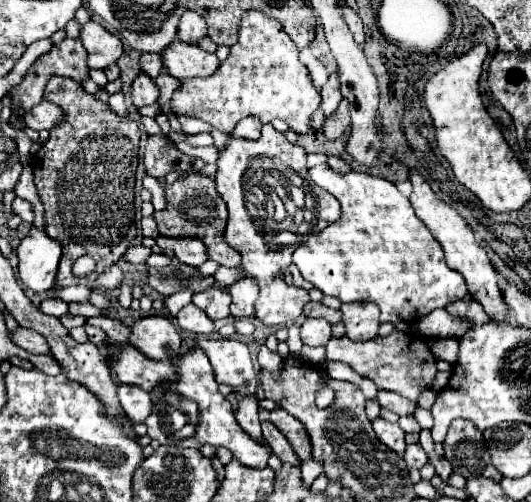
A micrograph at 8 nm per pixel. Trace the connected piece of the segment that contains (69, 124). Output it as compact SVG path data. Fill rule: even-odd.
M52 76L46 84L44 98L66 112L66 124L50 132L48 142L40 146L30 162L34 184L44 206L46 234L62 244L54 290L76 284L92 288L94 276L100 276L118 262L136 238L134 176L140 128L134 120L114 114L106 102L84 92L84 88L70 78ZM84 254L96 260L96 272L90 278L74 278L70 268L74 260Z

